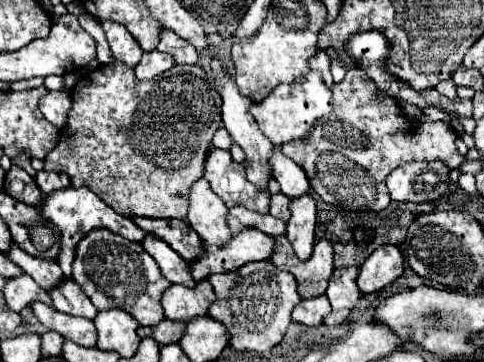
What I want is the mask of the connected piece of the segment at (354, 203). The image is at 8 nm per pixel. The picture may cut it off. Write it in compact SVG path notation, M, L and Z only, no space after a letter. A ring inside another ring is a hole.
M350 69L344 81L336 83L332 91L336 99L332 119L318 121L306 137L282 145L282 153L306 171L310 187L326 203L348 211L382 211L390 205L386 177L396 167L412 161L440 159L450 169L456 169L464 161L464 155L454 145L454 133L450 133L446 123L408 121L398 103L382 95L362 69Z

